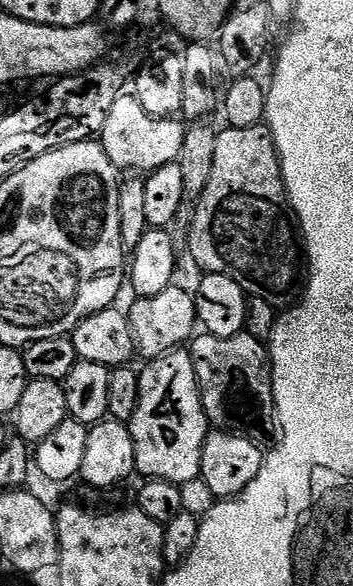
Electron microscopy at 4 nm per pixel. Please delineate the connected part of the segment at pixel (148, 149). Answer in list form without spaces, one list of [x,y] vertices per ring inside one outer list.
[[[122,94],[115,98],[107,114],[107,122],[103,122],[99,142],[117,169],[125,171],[126,168],[129,174],[152,174],[163,166],[177,162],[183,150],[186,129],[186,125],[179,121],[177,118],[147,114],[136,96]]]

